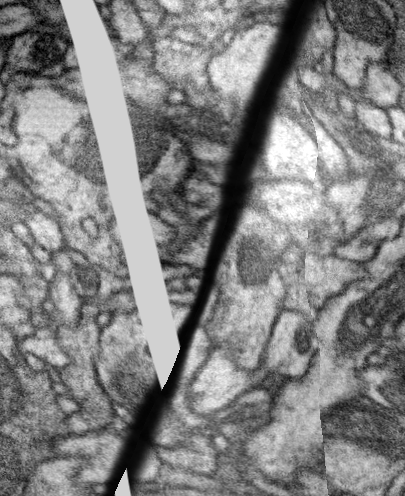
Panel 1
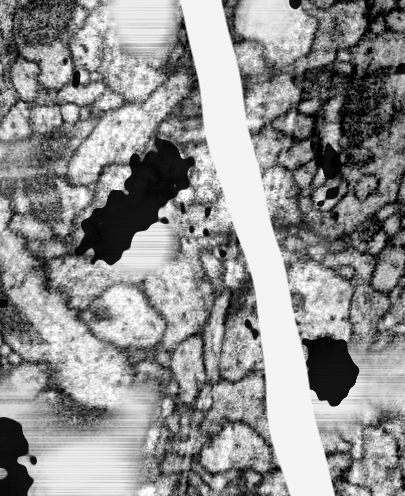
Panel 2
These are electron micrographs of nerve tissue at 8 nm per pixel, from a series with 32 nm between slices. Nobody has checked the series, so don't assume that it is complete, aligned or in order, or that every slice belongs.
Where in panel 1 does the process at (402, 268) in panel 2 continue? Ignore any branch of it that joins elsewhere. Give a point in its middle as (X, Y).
(67, 304)

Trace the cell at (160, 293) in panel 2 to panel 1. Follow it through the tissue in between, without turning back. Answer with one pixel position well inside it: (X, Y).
(244, 262)

